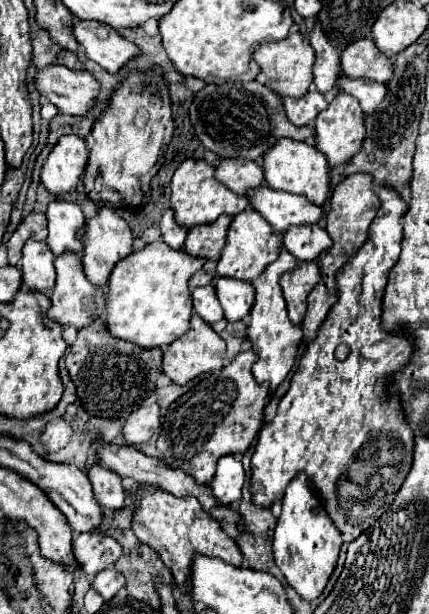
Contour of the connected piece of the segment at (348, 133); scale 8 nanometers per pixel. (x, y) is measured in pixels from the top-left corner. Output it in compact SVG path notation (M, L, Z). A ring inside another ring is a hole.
M337 93L337 97L329 103L325 113L319 113L315 121L315 147L327 157L329 169L349 163L349 159L353 159L359 153L363 137L365 137L363 111L357 99L347 93Z

